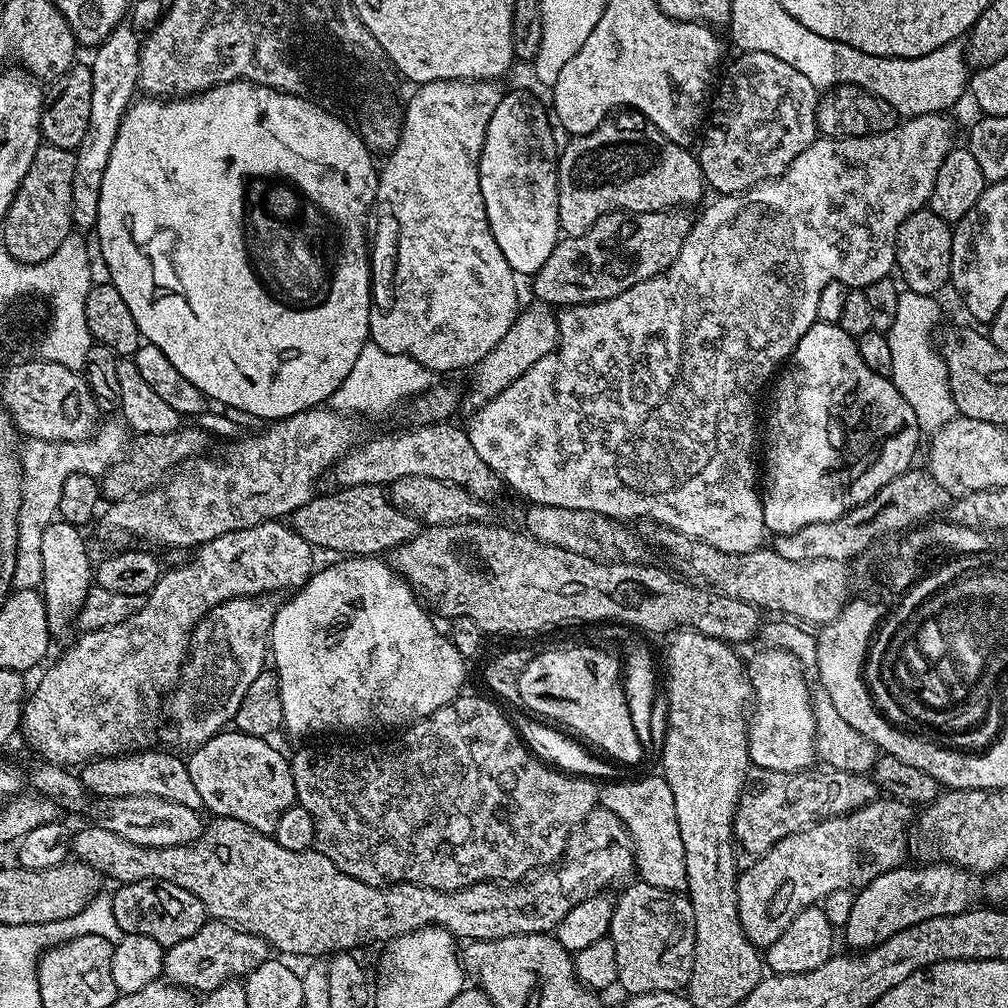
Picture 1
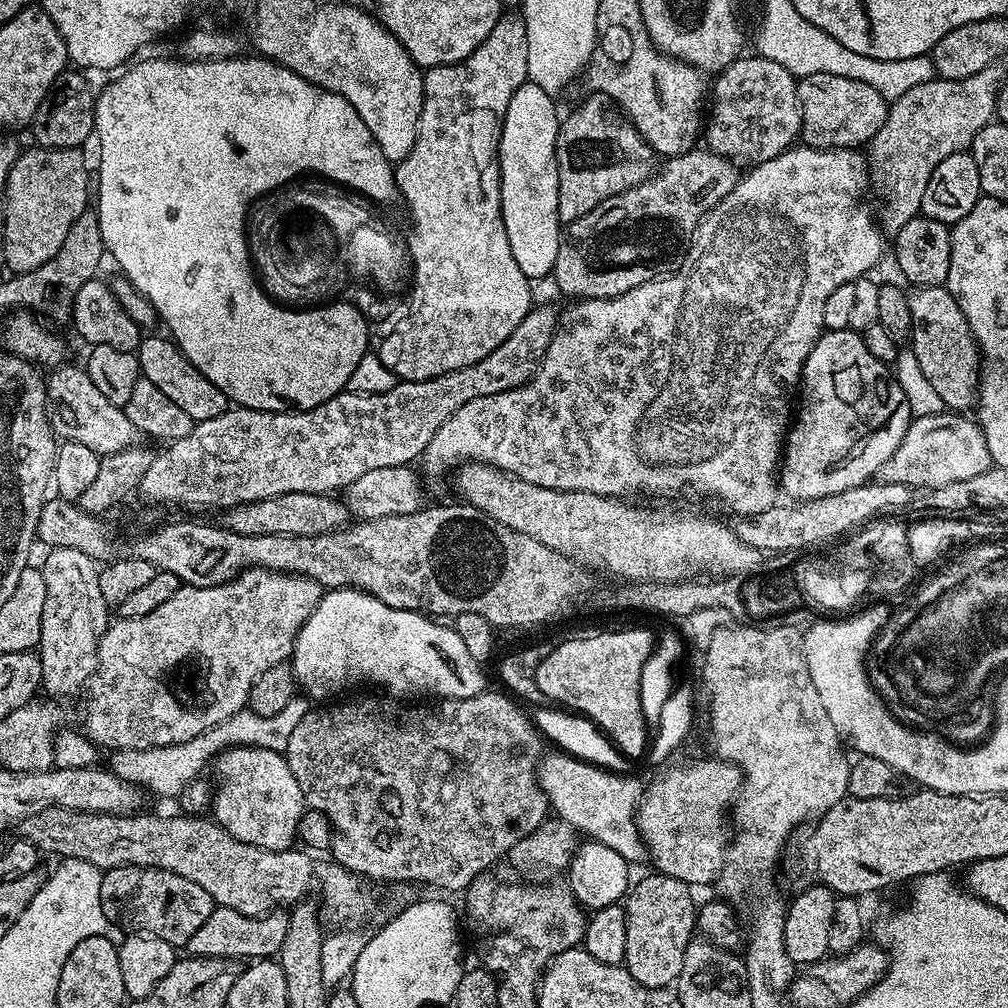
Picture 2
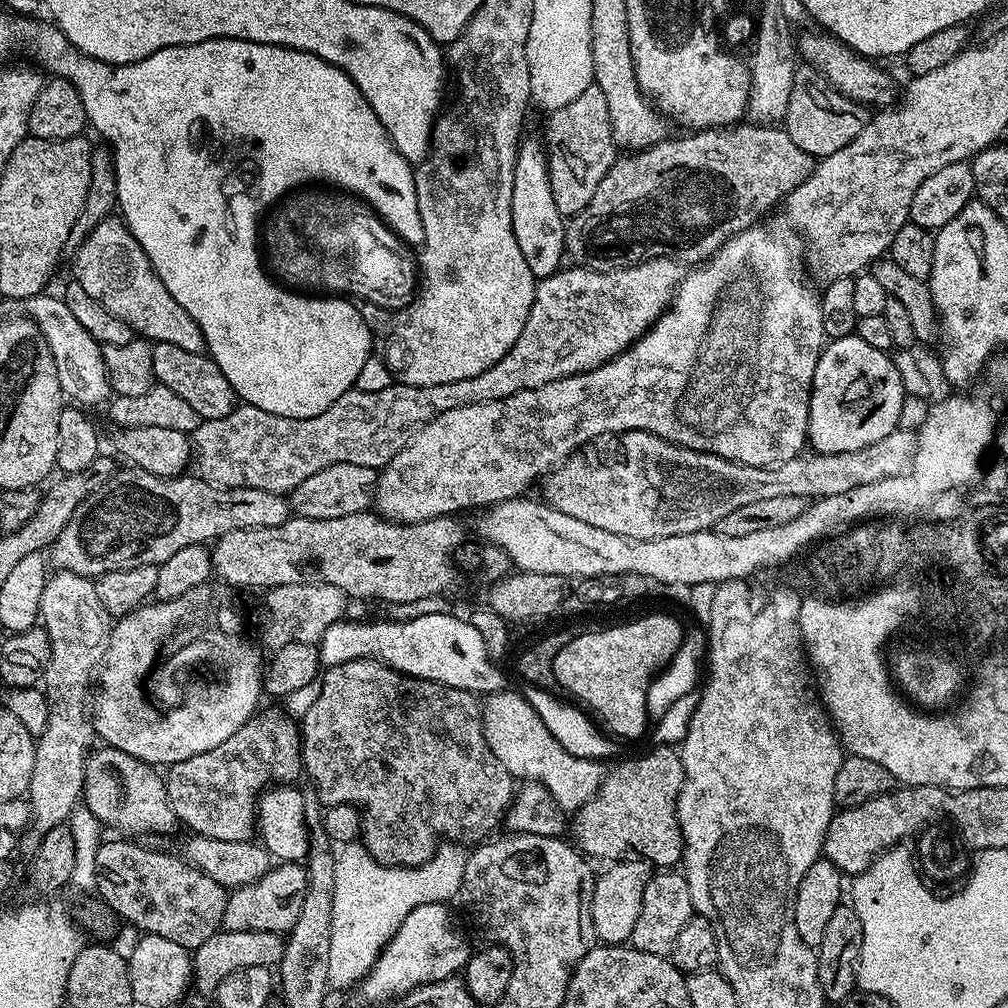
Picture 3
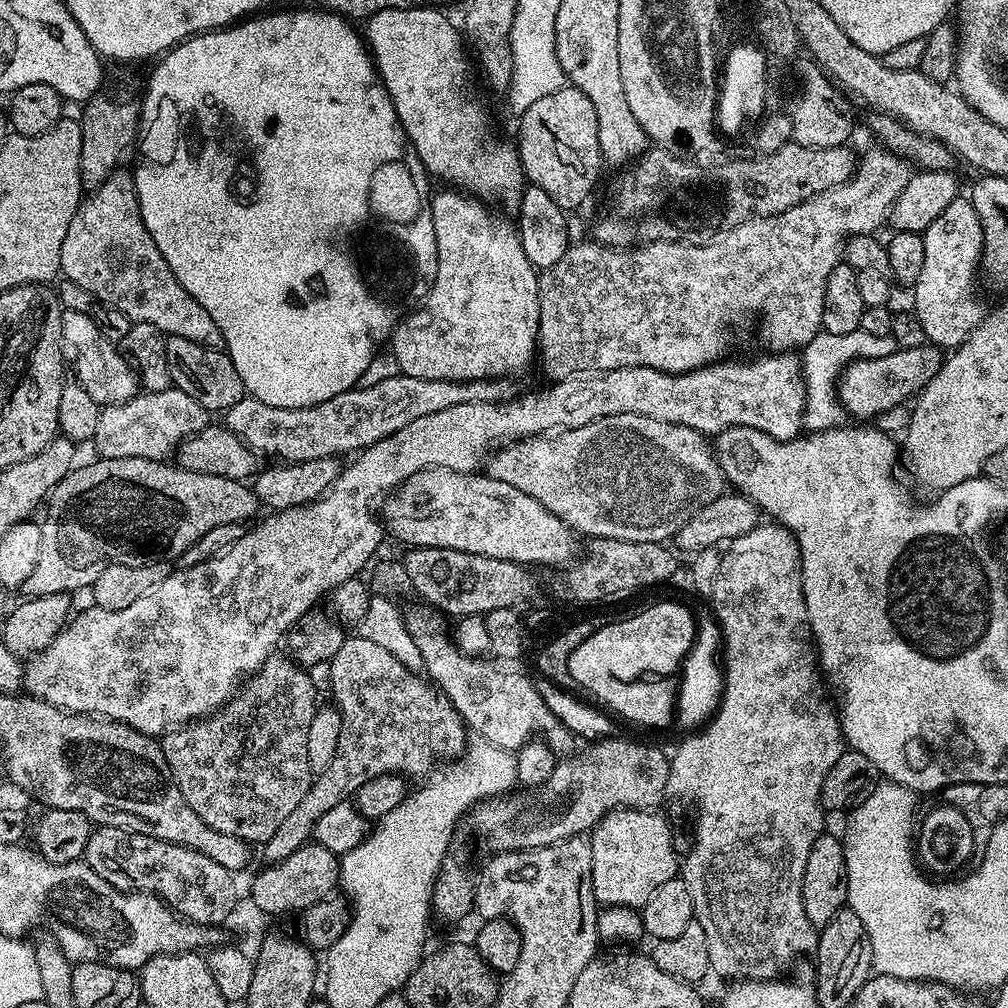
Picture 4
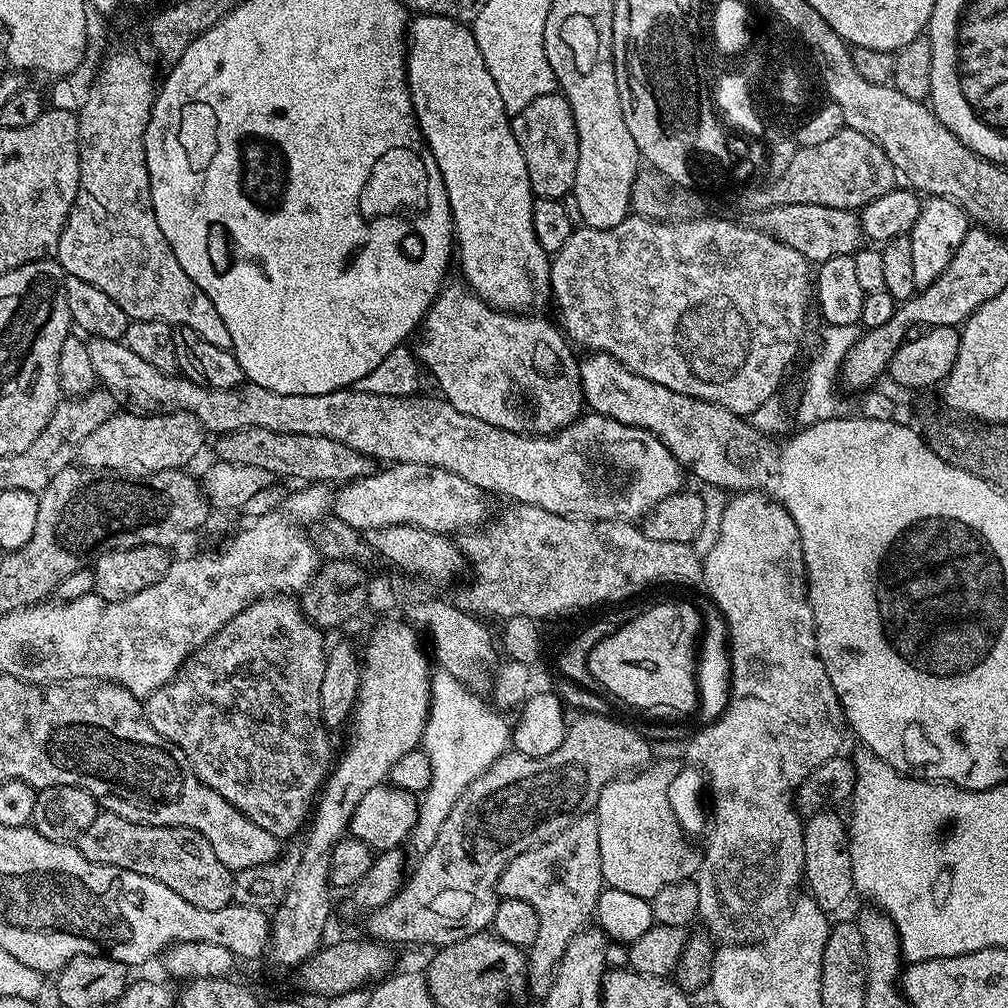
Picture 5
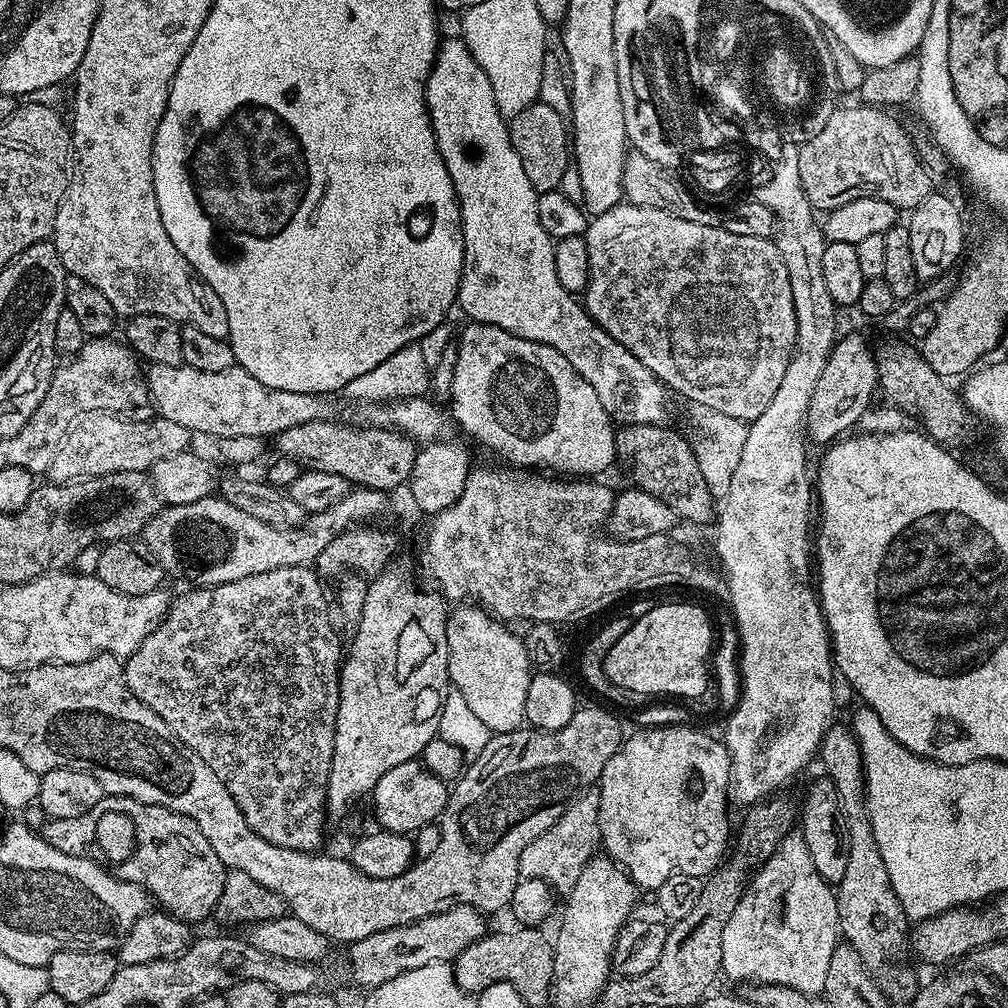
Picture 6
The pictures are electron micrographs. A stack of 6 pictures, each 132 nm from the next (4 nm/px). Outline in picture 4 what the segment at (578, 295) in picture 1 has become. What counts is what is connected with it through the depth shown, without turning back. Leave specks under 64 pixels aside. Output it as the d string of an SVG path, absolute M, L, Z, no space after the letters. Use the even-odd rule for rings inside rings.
M789 142L781 146L780 149L773 152L765 152L756 154L753 160L728 160L725 164L720 164L717 168L700 169L699 163L693 162L688 158L672 156L664 148L655 146L649 147L643 156L639 157L631 166L625 167L624 172L620 176L620 181L616 184L616 189L612 192L612 197L608 200L608 209L604 212L604 217L597 222L592 228L591 239L595 243L603 244L606 248L618 248L627 250L635 248L642 244L652 244L655 240L667 240L669 242L687 242L690 244L703 244L710 240L715 240L722 232L729 232L734 226L742 226L751 220L760 220L764 216L773 216L774 214L782 214L786 210L790 210L794 206L798 206L802 202L806 202L810 198L814 198L819 192L830 190L834 186L842 186L842 182L852 179L858 163L857 153L851 152L851 147L841 146L838 148L811 148L810 146L802 146L795 142Z

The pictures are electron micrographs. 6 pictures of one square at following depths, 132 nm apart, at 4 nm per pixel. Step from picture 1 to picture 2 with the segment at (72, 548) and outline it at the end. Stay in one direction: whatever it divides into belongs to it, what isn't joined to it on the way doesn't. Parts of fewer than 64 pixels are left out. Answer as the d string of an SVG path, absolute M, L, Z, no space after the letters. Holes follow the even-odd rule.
M53 548L42 563L46 578L46 607L42 609L42 634L38 655L42 662L40 683L49 697L76 696L87 689L100 665L98 646L110 623L110 606L98 586L100 568L81 550Z

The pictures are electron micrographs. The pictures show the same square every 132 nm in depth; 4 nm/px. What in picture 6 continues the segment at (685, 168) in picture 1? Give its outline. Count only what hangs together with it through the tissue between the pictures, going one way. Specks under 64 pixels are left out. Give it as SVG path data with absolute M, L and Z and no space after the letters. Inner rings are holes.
M545 102L532 104L522 114L511 117L508 133L512 139L514 150L518 150L518 158L522 158L522 167L526 169L526 178L530 178L530 186L534 186L537 194L555 192L561 187L564 175L570 172L570 128L560 117L556 108Z

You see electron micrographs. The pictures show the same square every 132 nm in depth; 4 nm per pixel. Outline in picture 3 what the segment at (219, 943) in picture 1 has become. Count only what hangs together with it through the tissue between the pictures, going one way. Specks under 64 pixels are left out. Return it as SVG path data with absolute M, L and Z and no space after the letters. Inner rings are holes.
M277 863L261 880L228 892L223 927L227 930L262 930L288 934L298 922L306 890L307 870L303 863Z

